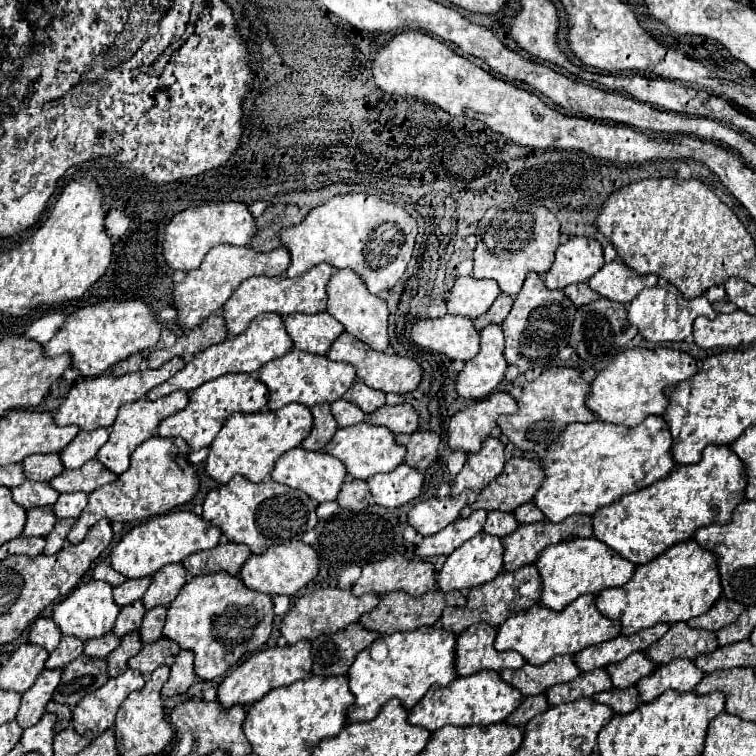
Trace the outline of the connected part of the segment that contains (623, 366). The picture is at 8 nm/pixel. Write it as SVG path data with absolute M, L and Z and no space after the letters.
M627 349L619 353L615 361L609 363L591 383L591 395L587 399L587 405L601 421L635 427L649 415L663 415L665 407L669 405L665 389L691 379L697 371L697 361L689 353L677 349Z

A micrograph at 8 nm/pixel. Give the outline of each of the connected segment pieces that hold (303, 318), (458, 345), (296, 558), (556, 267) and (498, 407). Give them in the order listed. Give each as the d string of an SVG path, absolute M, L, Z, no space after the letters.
M327 311L317 315L291 313L285 317L285 327L295 341L295 347L315 355L327 355L327 349L333 345L345 327Z
M445 315L439 319L417 321L411 329L411 339L423 349L437 351L449 359L469 361L479 353L479 331L473 319Z
M291 541L287 545L273 545L261 555L251 555L245 561L239 577L249 589L255 589L259 593L295 595L301 587L305 587L307 583L311 583L317 577L319 563L321 563L319 555L311 545L307 545L303 541Z
M569 237L567 243L559 245L559 249L555 253L555 261L553 261L551 269L545 273L545 285L549 289L563 289L571 283L589 281L603 265L605 265L603 247L599 241L595 241L591 237Z
M491 393L479 403L455 413L447 429L447 441L453 451L477 453L481 443L497 427L499 415L517 413L517 399L509 393Z

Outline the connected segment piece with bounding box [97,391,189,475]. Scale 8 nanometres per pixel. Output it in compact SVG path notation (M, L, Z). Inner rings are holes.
M173 391L171 395L167 397L161 397L157 401L149 401L149 399L139 399L139 401L133 401L129 405L123 405L121 407L121 413L117 415L115 423L111 425L111 435L109 435L109 441L101 447L101 451L97 453L97 459L107 467L111 469L113 473L121 475L123 471L129 469L129 461L131 461L131 453L143 443L147 441L149 437L155 435L159 423L163 419L167 419L169 415L185 409L185 405L189 405L189 393L187 391Z

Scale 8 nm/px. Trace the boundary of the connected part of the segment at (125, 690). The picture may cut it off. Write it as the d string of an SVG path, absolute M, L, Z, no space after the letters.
M127 669L119 677L109 679L103 687L99 687L95 693L89 693L77 703L73 709L73 723L77 733L91 731L95 737L99 737L103 731L111 729L115 723L115 715L127 695L131 691L139 691L145 687L145 679L141 673Z

